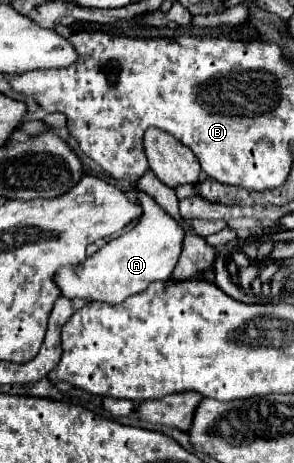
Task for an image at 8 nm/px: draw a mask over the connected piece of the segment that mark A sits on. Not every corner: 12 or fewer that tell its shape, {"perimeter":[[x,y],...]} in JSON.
{"perimeter":[[139,191],[143,217],[79,265],[67,299],[123,303],[171,277],[181,225]]}

